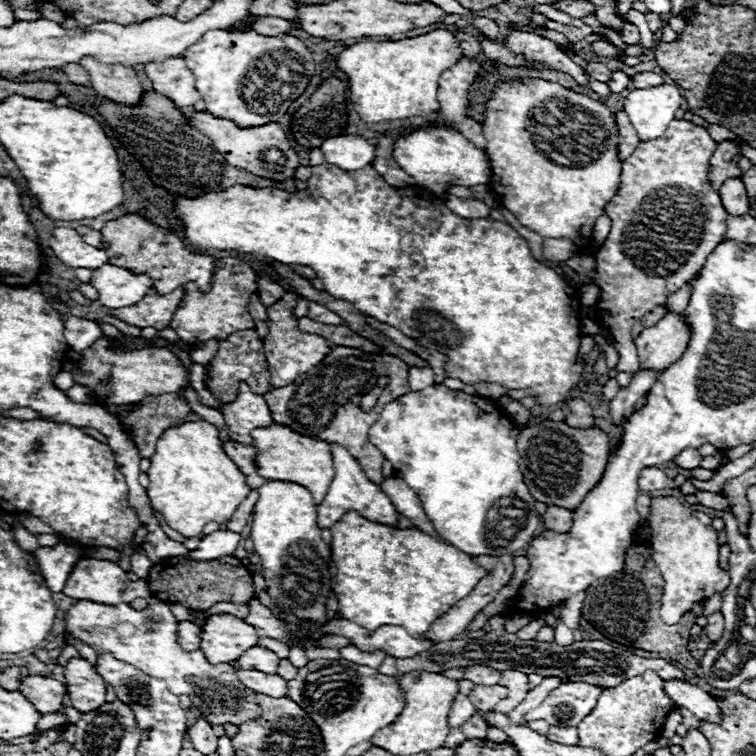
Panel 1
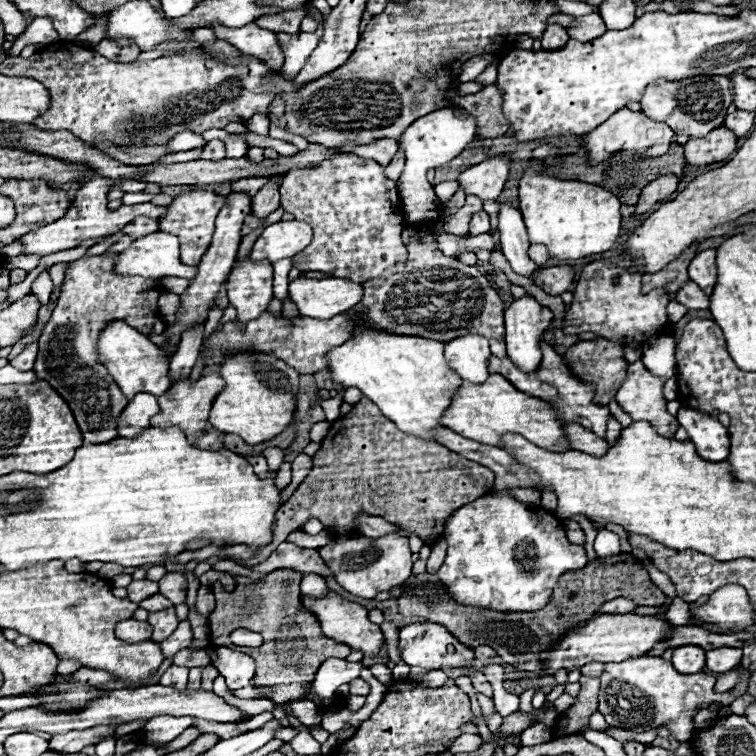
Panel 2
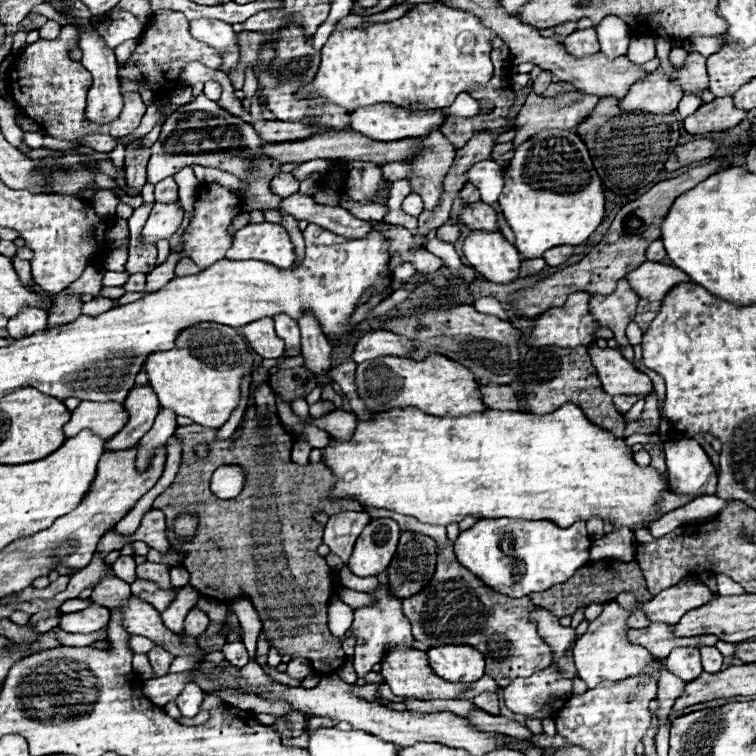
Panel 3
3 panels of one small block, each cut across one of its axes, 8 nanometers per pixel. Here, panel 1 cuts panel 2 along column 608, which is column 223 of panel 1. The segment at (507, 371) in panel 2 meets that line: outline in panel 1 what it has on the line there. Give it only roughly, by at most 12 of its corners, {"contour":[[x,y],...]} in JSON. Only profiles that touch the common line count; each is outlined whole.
{"contour":[[246,382],[222,416],[230,438],[254,444],[254,428],[272,424],[264,396]]}

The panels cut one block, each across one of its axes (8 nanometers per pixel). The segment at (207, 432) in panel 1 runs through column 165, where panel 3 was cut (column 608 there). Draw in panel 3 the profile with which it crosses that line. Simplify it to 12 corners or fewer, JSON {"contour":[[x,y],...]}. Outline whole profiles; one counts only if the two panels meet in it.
{"contour":[[574,404],[358,420],[334,500],[614,526],[666,480]]}

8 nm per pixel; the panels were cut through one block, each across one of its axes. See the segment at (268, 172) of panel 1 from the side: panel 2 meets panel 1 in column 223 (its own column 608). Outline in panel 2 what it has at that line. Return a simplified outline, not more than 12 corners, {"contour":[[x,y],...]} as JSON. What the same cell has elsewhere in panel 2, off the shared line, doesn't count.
{"contour":[[620,108],[582,142],[588,164],[618,150],[662,156],[674,132]]}

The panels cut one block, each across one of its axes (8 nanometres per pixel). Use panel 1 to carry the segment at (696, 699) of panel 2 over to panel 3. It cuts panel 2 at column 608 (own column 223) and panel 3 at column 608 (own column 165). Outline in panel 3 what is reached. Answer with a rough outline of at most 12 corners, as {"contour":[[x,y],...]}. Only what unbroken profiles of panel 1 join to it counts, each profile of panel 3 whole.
{"contour":[[606,602],[576,640],[578,678],[592,688],[660,662],[628,642],[632,610]]}

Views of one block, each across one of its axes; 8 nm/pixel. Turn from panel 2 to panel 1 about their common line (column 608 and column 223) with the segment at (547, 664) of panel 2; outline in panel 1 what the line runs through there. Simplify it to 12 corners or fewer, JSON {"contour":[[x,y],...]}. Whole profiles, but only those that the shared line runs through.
{"contour":[[210,616],[200,650],[210,664],[232,662],[258,644],[234,616]]}

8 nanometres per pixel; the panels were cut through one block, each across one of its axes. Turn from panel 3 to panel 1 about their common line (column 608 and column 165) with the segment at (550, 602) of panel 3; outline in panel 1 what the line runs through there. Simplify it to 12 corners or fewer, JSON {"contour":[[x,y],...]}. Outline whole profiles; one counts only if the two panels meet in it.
{"contour":[[234,556],[164,558],[148,574],[152,596],[204,612],[254,598]]}

